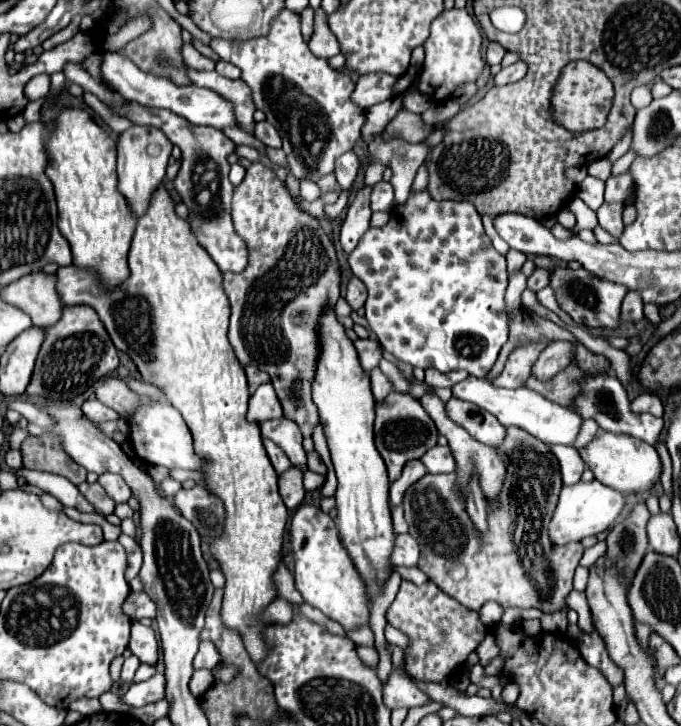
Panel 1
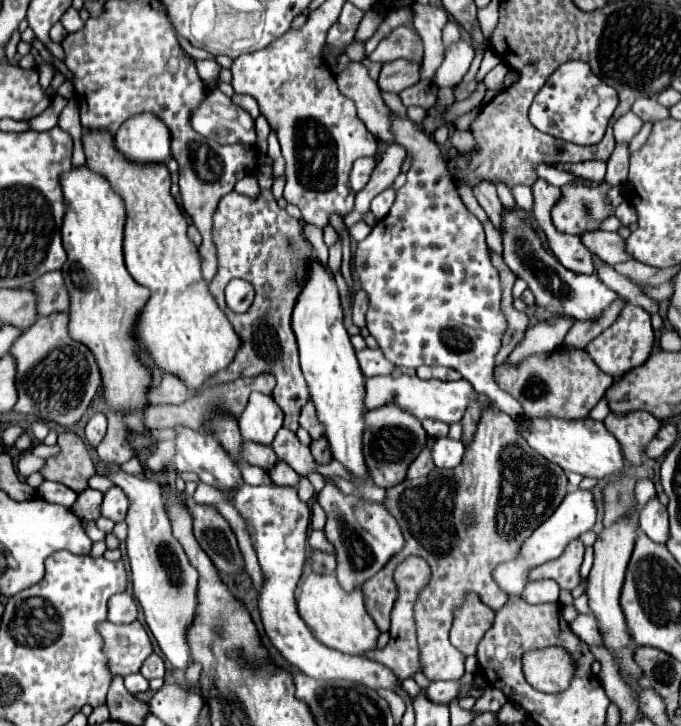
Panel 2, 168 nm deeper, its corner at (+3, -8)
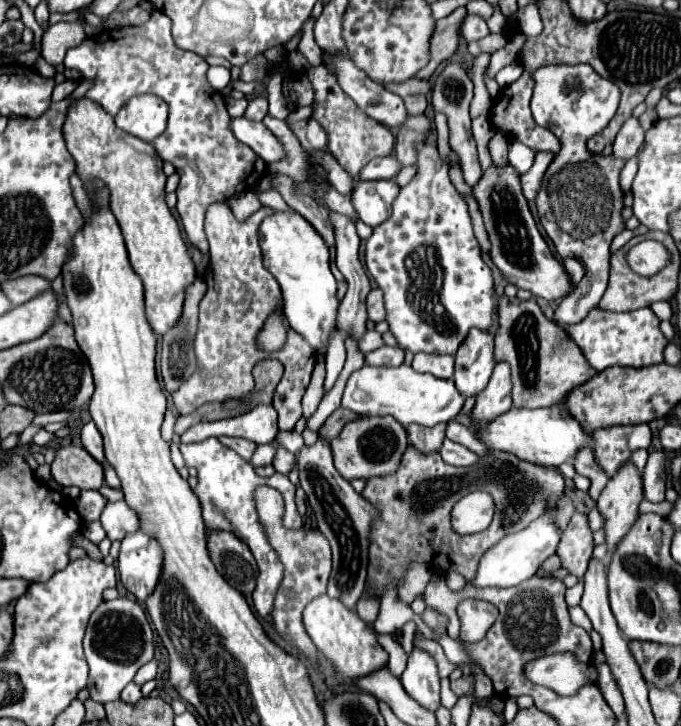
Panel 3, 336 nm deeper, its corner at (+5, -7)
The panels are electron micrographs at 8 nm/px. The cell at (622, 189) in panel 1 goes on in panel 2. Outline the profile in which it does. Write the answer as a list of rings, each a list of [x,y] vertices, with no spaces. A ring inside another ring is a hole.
[[[617,145],[607,161],[605,183],[609,187],[623,187],[627,181],[627,171],[629,171],[629,149],[627,145]]]

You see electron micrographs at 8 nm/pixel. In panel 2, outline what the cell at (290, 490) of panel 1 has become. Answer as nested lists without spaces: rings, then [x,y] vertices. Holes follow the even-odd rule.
[[[283,461],[277,463],[277,469],[273,469],[273,473],[269,473],[269,477],[271,477],[273,485],[277,485],[277,487],[293,487],[293,489],[299,487],[299,479],[301,479]]]

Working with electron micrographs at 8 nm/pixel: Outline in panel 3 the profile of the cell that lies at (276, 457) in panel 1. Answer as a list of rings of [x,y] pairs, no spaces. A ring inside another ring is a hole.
[[[219,436],[219,442],[225,444],[227,448],[235,450],[241,458],[249,460],[251,452],[255,450],[255,444],[251,444],[251,440],[243,440],[243,438],[231,438],[231,436]]]

